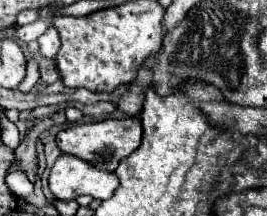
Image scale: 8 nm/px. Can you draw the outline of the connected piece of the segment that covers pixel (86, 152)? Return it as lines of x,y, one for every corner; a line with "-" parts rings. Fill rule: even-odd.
127,117
127,119
105,119
99,123
73,125
57,133
57,145
67,155
75,155
91,165
97,165
107,171
115,171
119,161
129,157
141,145
141,119

